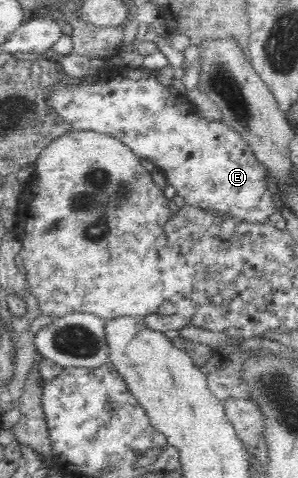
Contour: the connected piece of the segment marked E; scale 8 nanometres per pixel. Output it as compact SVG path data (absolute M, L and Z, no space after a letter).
M142 66L125 69L111 81L88 83L83 80L79 88L58 90L53 97L49 97L53 110L71 123L73 130L108 133L128 145L137 155L155 163L165 175L167 184L176 189L176 195L183 197L186 205L204 209L213 215L235 217L249 223L268 223L279 203L269 188L271 177L268 169L257 159L249 142L236 129L223 122L202 118L191 110L187 112L187 105L182 118L181 109L175 103L177 101L173 89L161 85L157 80L157 73Z

